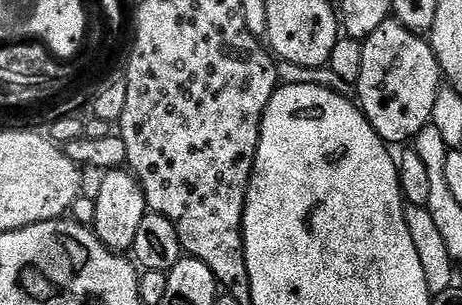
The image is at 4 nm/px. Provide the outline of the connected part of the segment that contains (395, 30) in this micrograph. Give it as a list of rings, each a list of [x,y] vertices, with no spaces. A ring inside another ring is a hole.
[[[390,16],[375,32],[371,32],[361,42],[361,47],[363,48],[363,69],[360,70],[359,80],[355,84],[355,98],[361,111],[367,116],[371,128],[375,128],[375,132],[379,132],[379,136],[387,144],[412,143],[417,134],[432,123],[435,100],[443,87],[441,65],[432,46],[422,35],[411,32],[402,22]]]

